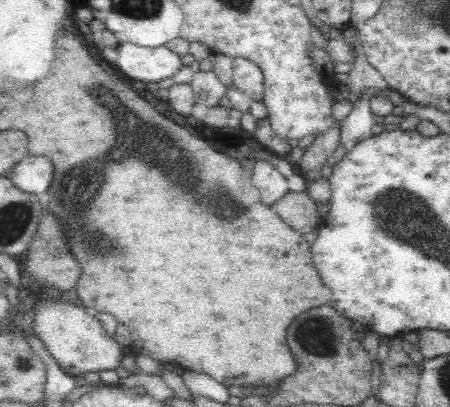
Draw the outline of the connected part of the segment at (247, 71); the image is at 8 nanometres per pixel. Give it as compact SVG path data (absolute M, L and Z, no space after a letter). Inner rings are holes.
M247 58L233 59L233 84L253 101L264 102L263 72Z

